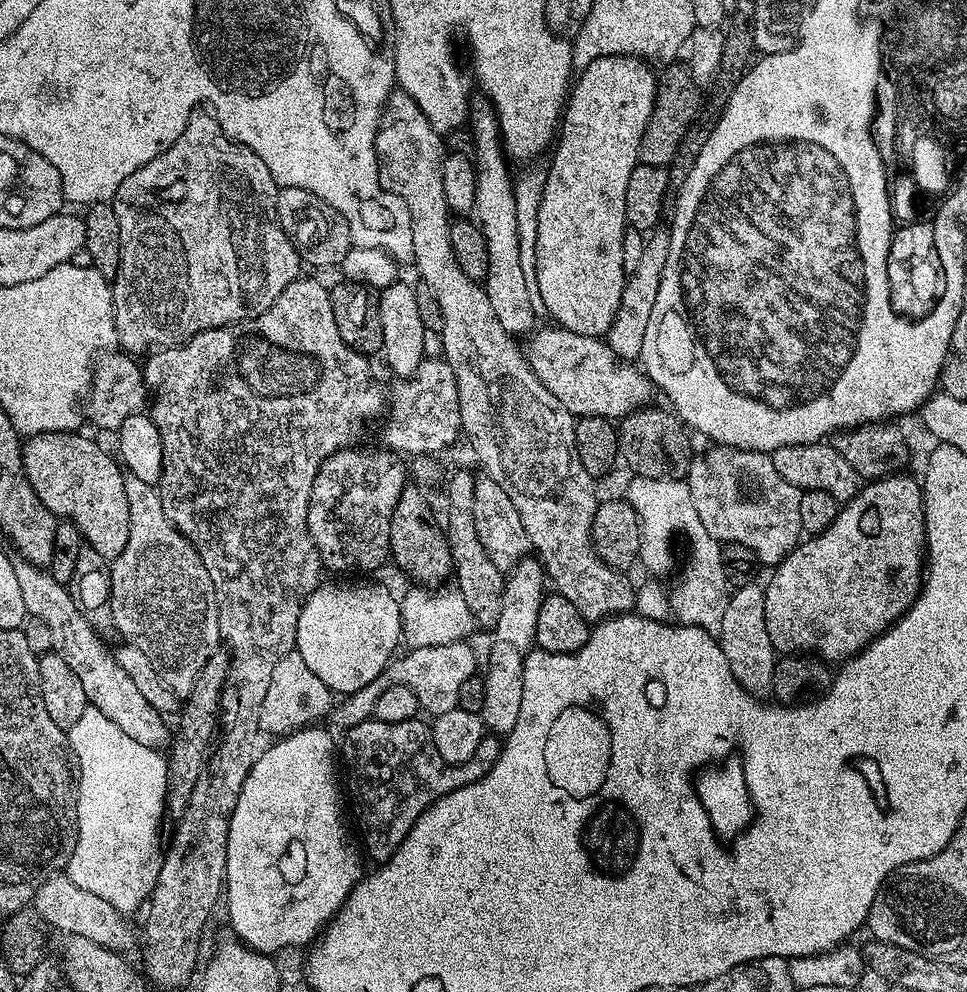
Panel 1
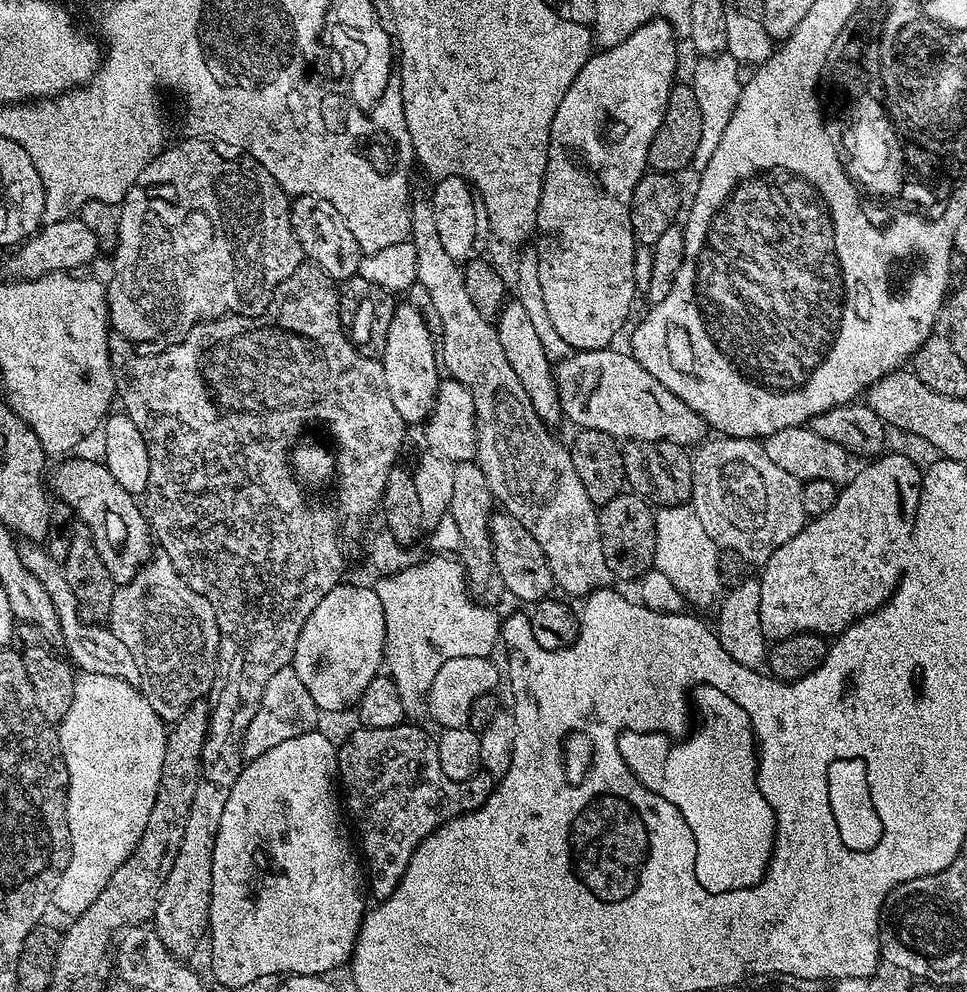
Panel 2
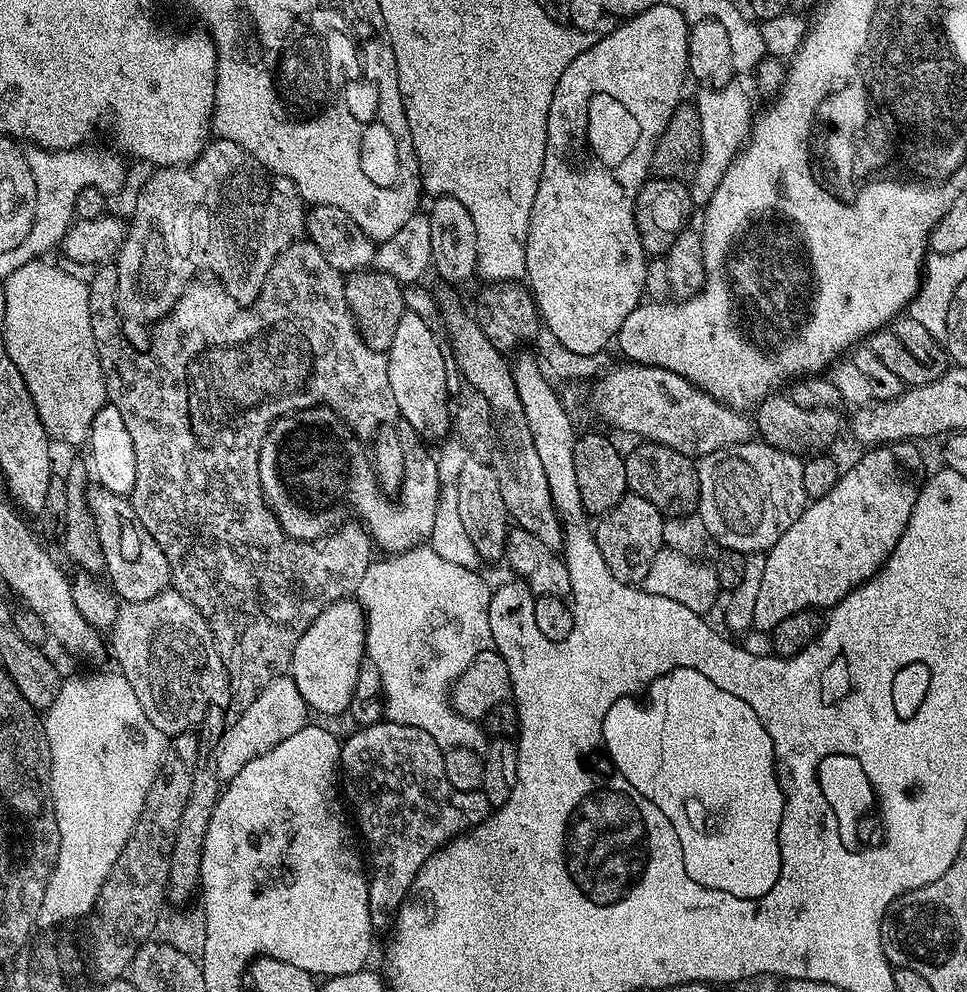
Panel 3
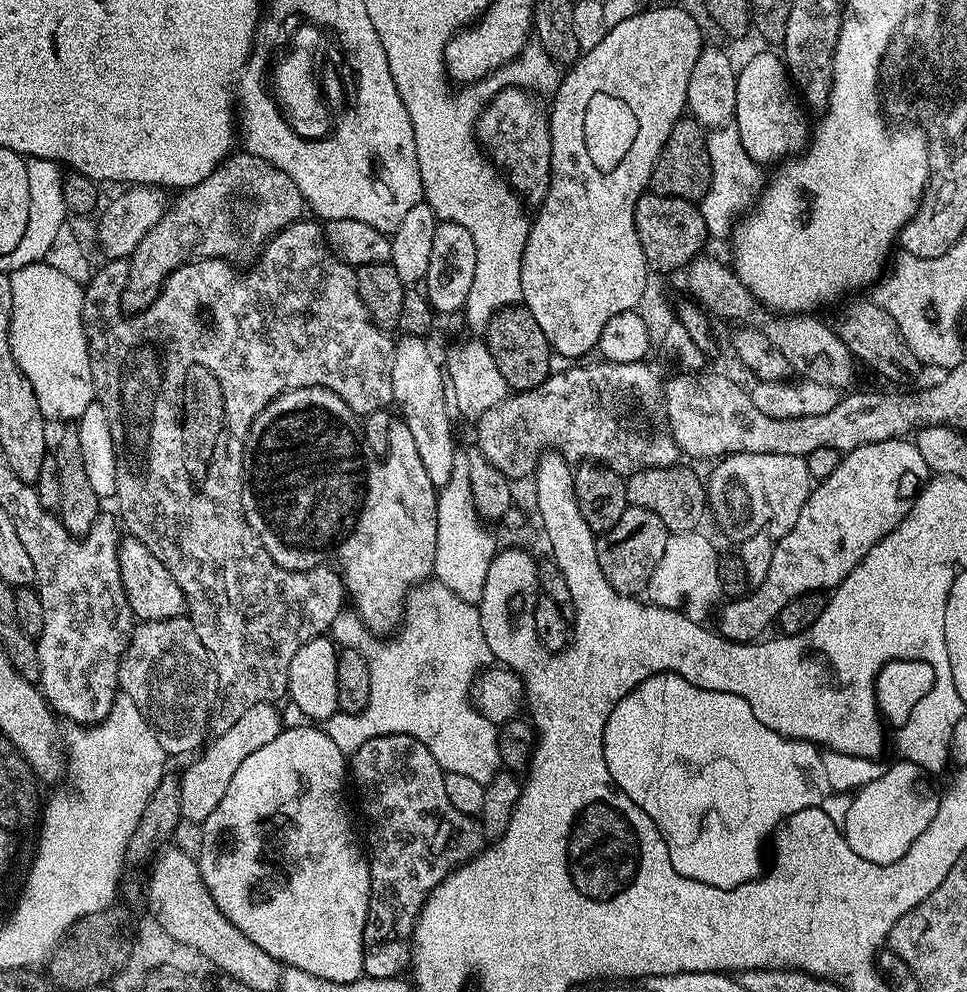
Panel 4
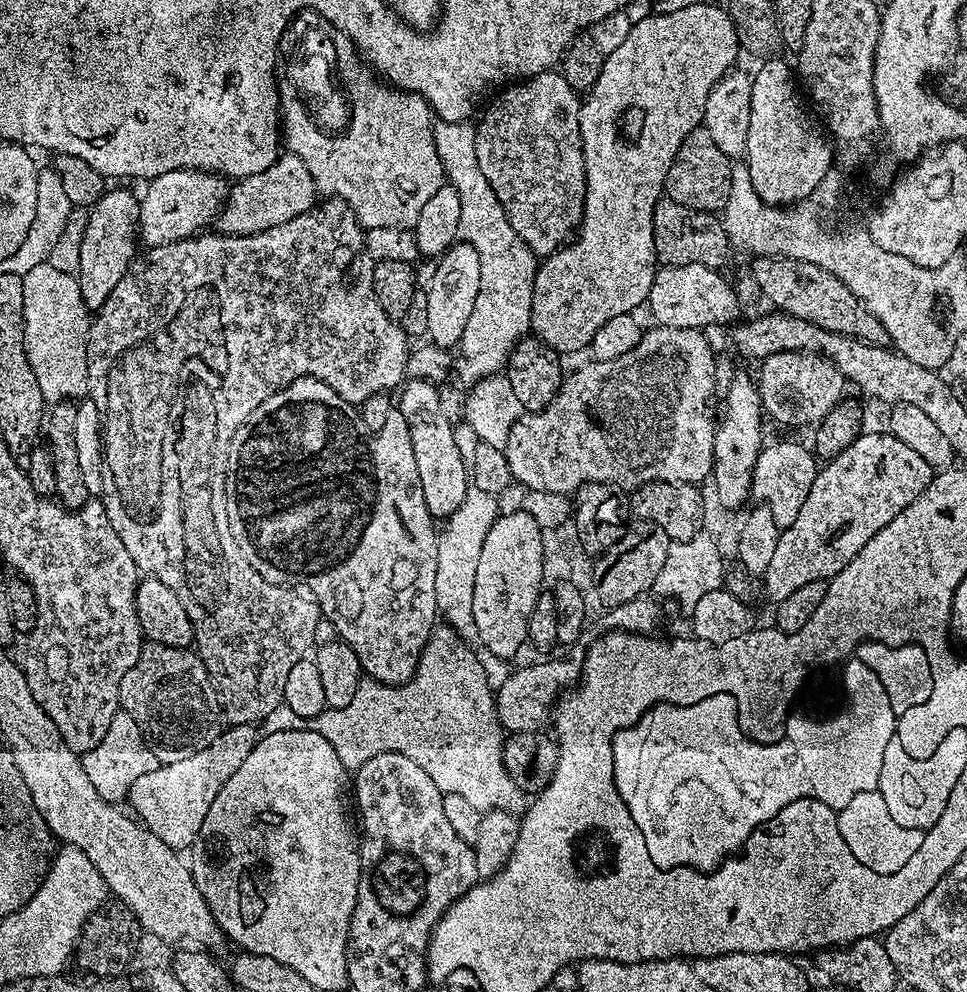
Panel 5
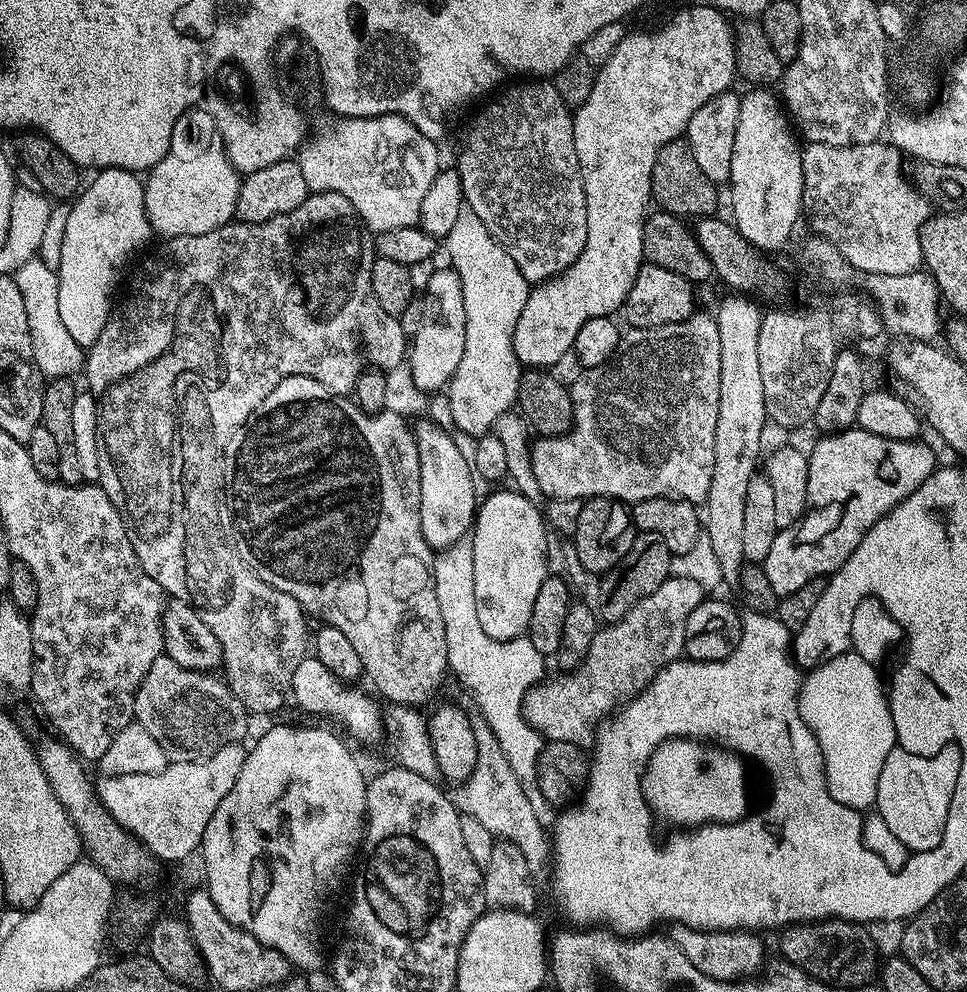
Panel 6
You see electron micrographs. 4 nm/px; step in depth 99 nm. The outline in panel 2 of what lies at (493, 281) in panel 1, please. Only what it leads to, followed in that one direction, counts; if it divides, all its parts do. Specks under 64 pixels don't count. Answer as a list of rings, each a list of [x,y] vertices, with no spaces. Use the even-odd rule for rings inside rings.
[[[515,298],[509,299],[499,309],[494,320],[498,342],[502,342],[502,351],[514,366],[514,372],[518,374],[518,380],[522,382],[522,388],[530,398],[534,410],[546,422],[560,420],[560,399],[556,389],[556,378],[554,375],[554,364],[546,358],[546,352],[542,350],[542,342],[538,339],[538,333],[534,330],[528,311],[522,306],[522,302]]]

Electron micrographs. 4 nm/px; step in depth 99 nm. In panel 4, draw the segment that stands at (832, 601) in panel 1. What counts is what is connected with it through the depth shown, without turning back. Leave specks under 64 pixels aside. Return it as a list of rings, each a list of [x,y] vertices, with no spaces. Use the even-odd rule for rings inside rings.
[[[900,439],[858,444],[841,455],[838,470],[813,487],[806,498],[806,506],[802,506],[802,514],[798,514],[798,522],[794,522],[785,536],[776,540],[774,559],[770,562],[770,570],[766,570],[766,578],[762,578],[762,582],[747,594],[727,601],[728,605],[720,612],[719,635],[733,642],[752,642],[763,637],[763,632],[773,627],[777,614],[786,602],[807,592],[836,589],[852,573],[854,566],[866,558],[870,549],[896,529],[898,522],[902,522],[911,510],[917,492],[930,479],[930,469],[926,462],[922,462],[922,454],[918,454],[915,443],[911,439]]]

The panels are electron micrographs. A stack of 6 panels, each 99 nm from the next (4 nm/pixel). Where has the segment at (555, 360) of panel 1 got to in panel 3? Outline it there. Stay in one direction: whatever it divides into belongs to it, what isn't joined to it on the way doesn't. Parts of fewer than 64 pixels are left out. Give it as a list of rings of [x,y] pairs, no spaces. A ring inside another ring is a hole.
[[[620,362],[592,386],[592,408],[606,423],[624,432],[633,432],[641,441],[665,444],[693,458],[726,446],[744,444],[754,436],[753,421],[749,417],[747,420],[743,411],[715,400],[689,380],[665,368]]]

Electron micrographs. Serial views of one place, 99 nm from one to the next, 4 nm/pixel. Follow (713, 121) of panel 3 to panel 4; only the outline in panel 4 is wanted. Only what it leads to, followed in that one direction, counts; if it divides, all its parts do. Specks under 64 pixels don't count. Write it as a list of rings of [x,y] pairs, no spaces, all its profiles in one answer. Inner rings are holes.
[[[735,126],[713,128],[707,133],[707,137],[712,177],[706,194],[698,201],[698,207],[706,222],[709,237],[713,241],[727,241],[731,237],[734,225],[758,199],[758,193],[762,188],[761,169],[746,154],[746,146],[742,146],[742,138]]]

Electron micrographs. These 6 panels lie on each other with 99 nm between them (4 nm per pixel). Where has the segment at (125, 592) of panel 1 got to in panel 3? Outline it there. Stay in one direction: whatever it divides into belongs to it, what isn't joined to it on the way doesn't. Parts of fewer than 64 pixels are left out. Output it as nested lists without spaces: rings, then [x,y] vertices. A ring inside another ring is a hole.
[[[165,590],[154,598],[146,598],[146,602],[121,603],[116,620],[110,629],[112,635],[112,652],[116,655],[120,675],[130,682],[134,694],[138,694],[138,702],[142,702],[142,710],[146,710],[146,718],[162,730],[166,738],[191,732],[204,720],[204,715],[212,708],[212,703],[220,695],[229,691],[228,671],[224,669],[224,660],[220,657],[220,649],[212,636],[210,626],[200,611],[189,602],[181,592]]]

